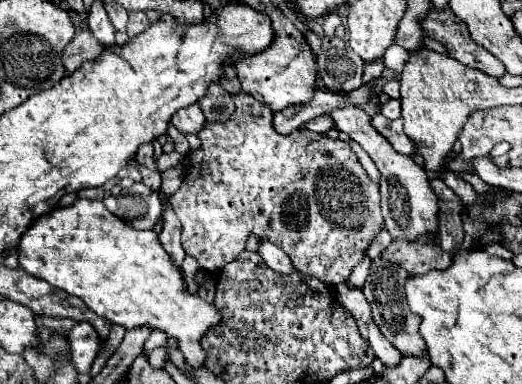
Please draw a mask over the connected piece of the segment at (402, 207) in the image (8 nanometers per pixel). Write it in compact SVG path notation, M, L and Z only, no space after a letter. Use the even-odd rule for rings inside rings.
M342 106L340 110L332 110L330 116L334 118L338 130L346 132L354 142L358 142L370 154L370 158L374 160L374 164L378 166L378 170L382 174L382 178L380 178L380 196L382 196L380 206L382 206L386 230L392 236L412 238L412 240L418 234L434 234L438 230L438 222L436 222L438 200L428 184L428 176L426 176L424 168L414 164L414 160L410 156L398 154L392 148L392 144L372 128L370 116L362 108Z

